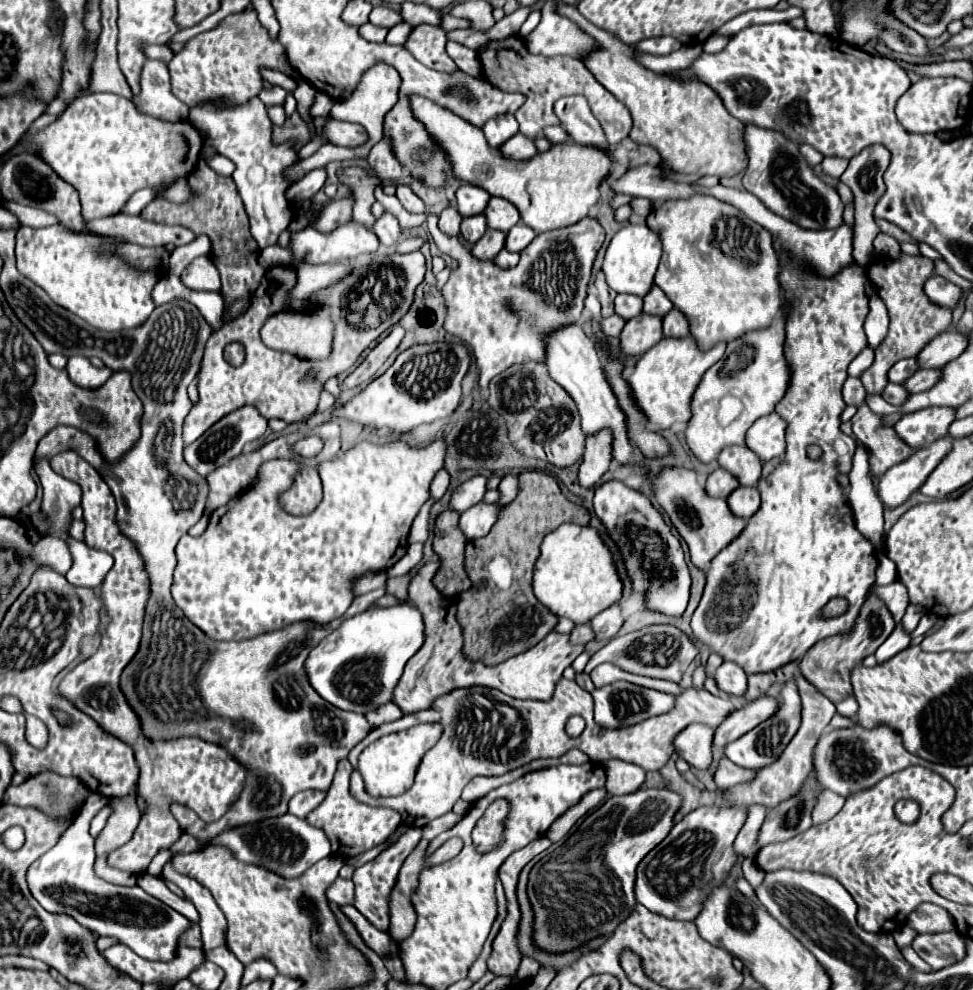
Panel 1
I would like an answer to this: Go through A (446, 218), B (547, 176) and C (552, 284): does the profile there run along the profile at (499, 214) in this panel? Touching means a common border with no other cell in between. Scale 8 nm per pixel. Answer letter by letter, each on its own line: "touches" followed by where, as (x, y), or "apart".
A: apart
B: touches (511, 202)
C: apart

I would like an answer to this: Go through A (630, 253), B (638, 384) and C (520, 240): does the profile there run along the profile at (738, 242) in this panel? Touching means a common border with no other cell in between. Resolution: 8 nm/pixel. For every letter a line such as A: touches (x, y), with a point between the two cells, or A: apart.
A: touches (661, 247)
B: touches (705, 349)
C: apart

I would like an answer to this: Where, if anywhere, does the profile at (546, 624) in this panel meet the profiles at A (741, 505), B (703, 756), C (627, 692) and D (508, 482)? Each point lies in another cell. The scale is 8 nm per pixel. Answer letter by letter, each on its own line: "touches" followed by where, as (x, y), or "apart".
A: apart
B: apart
C: apart
D: touches (517, 490)

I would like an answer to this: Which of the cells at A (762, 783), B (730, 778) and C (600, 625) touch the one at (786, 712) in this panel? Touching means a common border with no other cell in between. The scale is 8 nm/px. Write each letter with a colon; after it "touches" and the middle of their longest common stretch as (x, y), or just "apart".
A: touches (797, 729)
B: touches (739, 764)
C: apart

